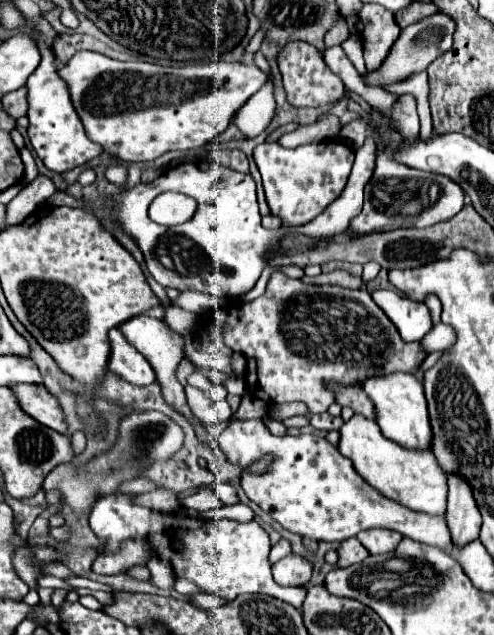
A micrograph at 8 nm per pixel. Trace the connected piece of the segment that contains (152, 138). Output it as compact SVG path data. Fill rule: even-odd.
M81 50L77 52L77 56L73 56L69 60L69 64L65 64L61 70L59 70L59 76L67 82L69 86L69 94L71 94L71 100L73 100L73 106L85 126L85 132L87 136L101 144L103 150L119 160L125 160L125 162L149 162L149 160L155 160L159 156L163 156L165 152L171 152L171 150L193 150L193 148L201 148L205 144L209 144L217 134L225 132L233 120L233 116L239 112L239 108L265 84L267 80L267 74L261 72L257 66L247 66L243 62L185 62L183 66L159 66L159 64L151 64L151 62L121 62L121 60L113 60L109 56L103 56L99 52L87 52L87 50Z

